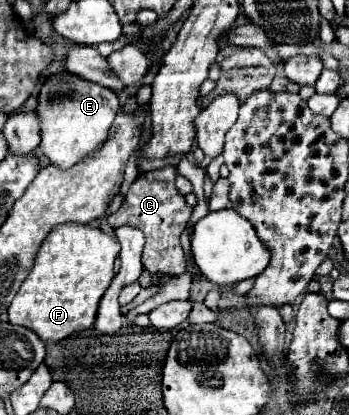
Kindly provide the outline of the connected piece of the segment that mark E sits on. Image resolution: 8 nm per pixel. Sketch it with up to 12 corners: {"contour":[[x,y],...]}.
{"contour":[[69,71],[43,79],[43,153],[69,169],[107,141],[121,103]]}

